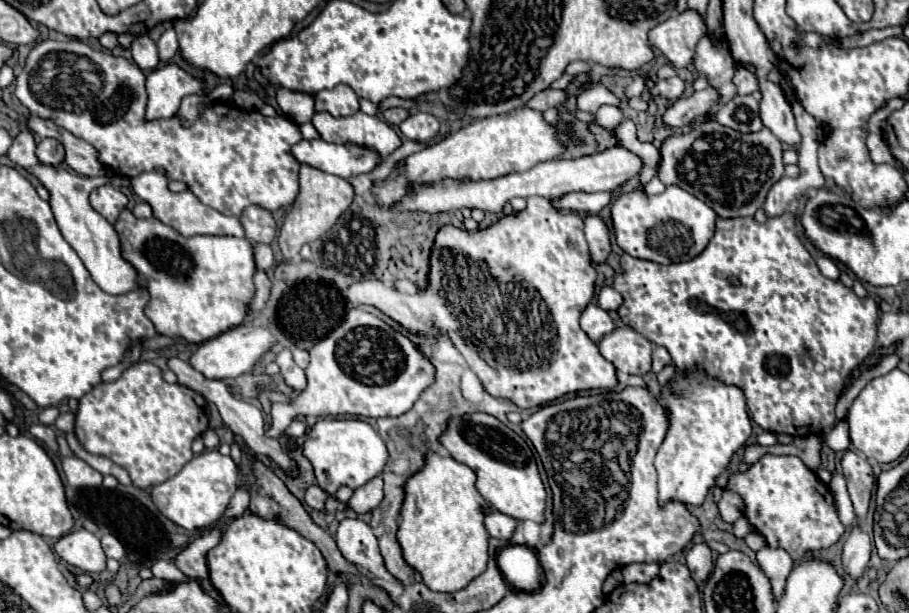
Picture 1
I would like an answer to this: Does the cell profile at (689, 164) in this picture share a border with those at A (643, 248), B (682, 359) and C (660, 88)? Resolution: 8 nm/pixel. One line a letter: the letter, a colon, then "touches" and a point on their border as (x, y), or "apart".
A: touches (696, 197)
B: touches (734, 217)
C: apart

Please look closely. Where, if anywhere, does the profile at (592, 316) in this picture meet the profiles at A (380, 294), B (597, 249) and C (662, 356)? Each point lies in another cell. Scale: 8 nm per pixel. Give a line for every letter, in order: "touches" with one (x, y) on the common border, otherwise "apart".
A: touches (581, 327)
B: apart
C: apart

